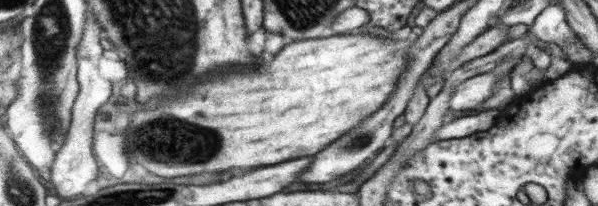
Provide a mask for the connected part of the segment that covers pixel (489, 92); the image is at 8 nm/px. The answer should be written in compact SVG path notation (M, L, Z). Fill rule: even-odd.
M493 71L467 79L463 84L459 84L455 93L452 94L451 111L465 111L481 106L485 100L493 96L496 86L497 74Z

